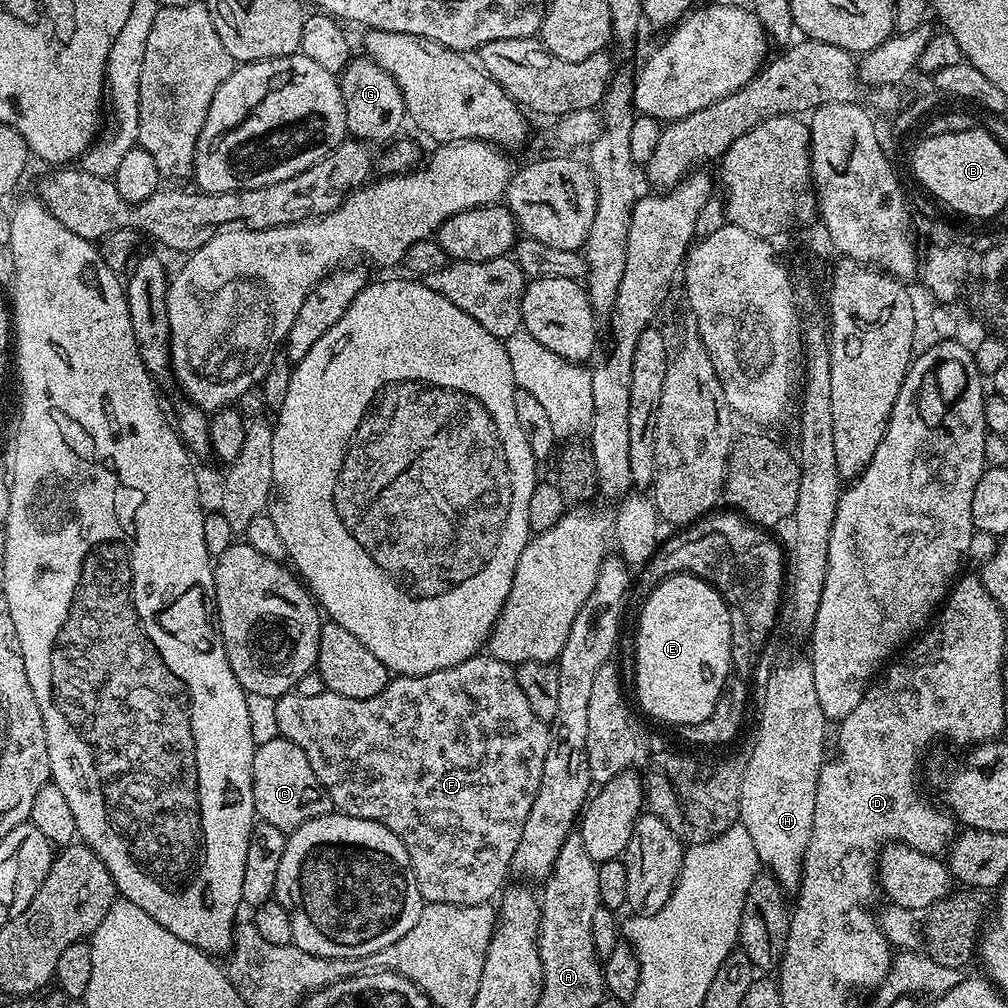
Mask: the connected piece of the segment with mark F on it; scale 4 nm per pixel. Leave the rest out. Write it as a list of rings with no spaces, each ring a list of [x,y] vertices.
[[[477,654],[458,666],[450,666],[434,674],[396,676],[389,679],[386,690],[382,690],[382,694],[374,694],[374,698],[342,698],[342,694],[334,694],[327,690],[310,698],[302,698],[293,690],[279,697],[276,706],[279,735],[294,742],[294,746],[298,746],[298,750],[306,754],[318,782],[332,799],[333,809],[343,812],[345,816],[366,818],[386,826],[386,830],[393,832],[402,842],[402,846],[406,846],[410,854],[412,873],[418,882],[418,890],[427,903],[458,906],[487,904],[493,899],[492,895],[495,897],[505,887],[504,879],[510,876],[511,859],[514,858],[518,842],[521,841],[526,818],[529,817],[542,779],[549,730],[549,725],[540,720],[534,710],[530,710],[530,702],[526,702],[526,694],[522,694],[522,686],[518,686],[516,668],[513,665],[490,654]]]

